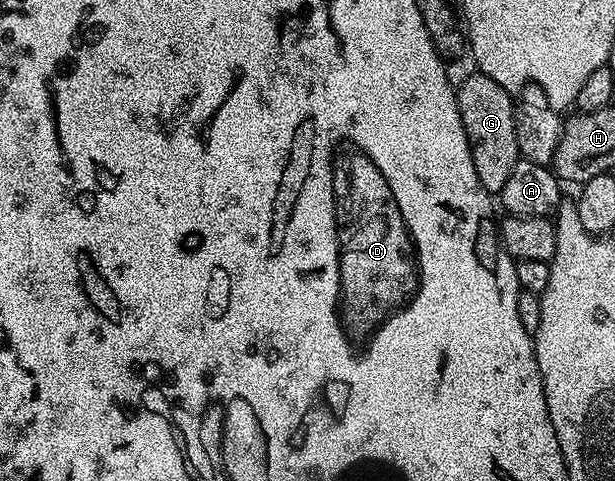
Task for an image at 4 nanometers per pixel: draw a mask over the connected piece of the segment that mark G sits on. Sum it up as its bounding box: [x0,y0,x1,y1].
[455,72,521,196]

